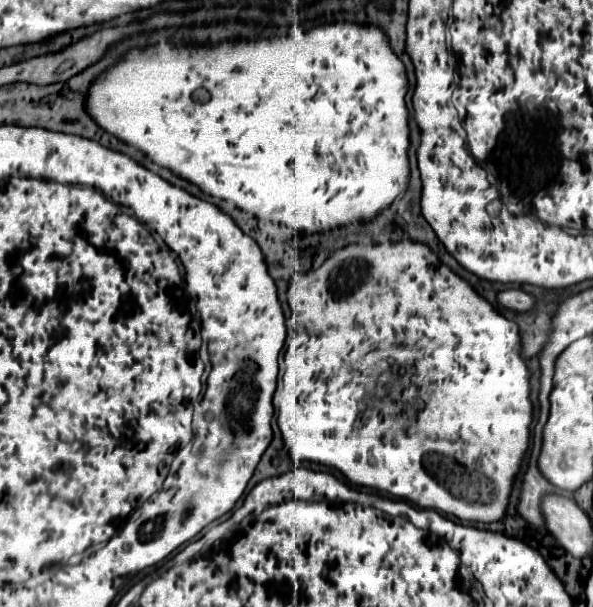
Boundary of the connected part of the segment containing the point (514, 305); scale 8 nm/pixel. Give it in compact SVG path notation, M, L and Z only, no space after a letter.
M505 289L497 293L497 303L511 311L527 311L533 307L533 297L521 289Z

